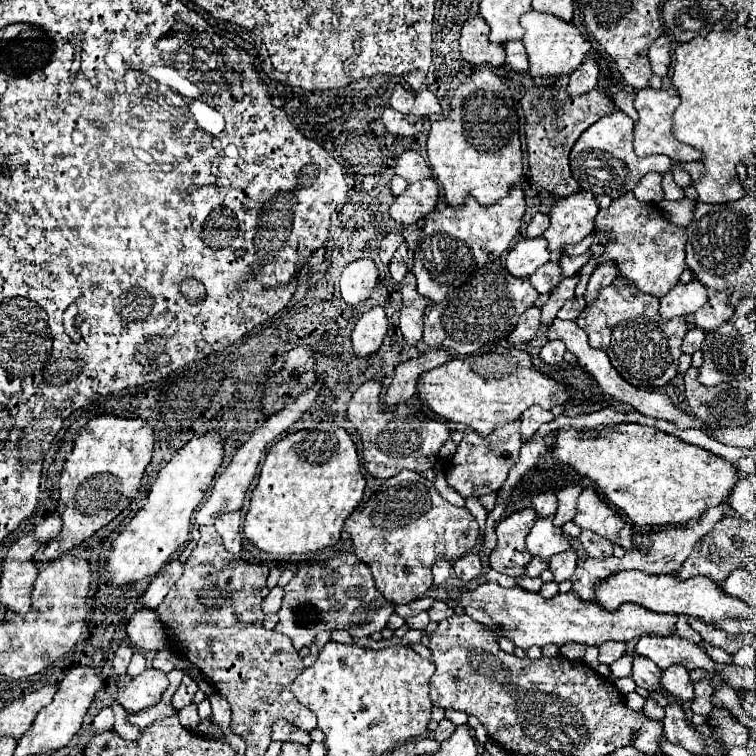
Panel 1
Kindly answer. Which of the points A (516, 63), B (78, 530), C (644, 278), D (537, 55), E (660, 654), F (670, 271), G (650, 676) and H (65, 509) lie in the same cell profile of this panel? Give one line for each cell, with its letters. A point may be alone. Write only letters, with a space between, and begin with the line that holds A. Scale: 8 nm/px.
A
B H
C F
D
E
G

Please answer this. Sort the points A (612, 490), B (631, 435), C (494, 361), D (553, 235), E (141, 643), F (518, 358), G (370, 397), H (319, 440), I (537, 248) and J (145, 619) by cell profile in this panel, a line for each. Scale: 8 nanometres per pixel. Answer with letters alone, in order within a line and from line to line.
A B
C F
D
E J
G
H
I

